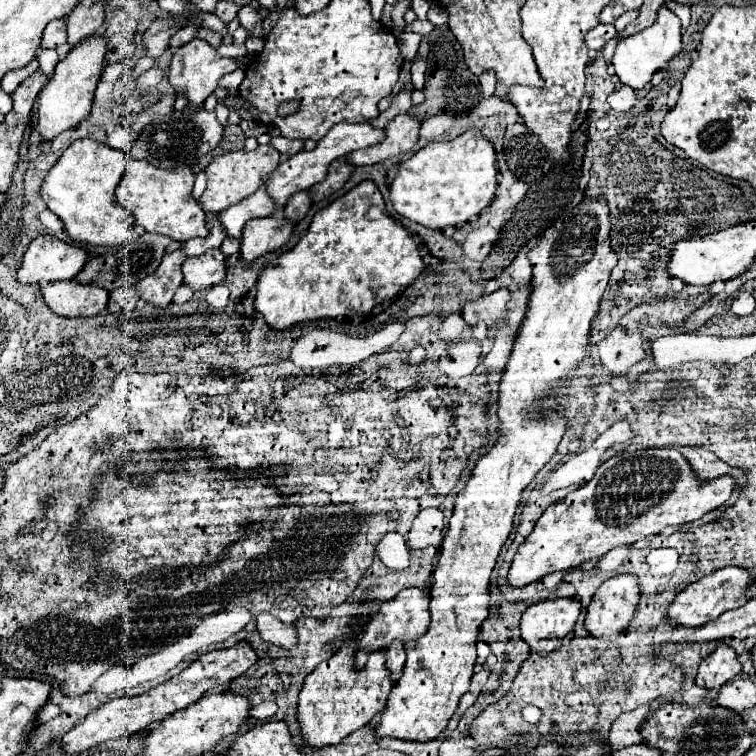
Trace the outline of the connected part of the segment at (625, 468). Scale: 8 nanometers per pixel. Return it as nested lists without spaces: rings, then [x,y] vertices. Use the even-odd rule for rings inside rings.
[[[625,449],[605,461],[591,481],[543,511],[535,529],[513,557],[509,583],[523,587],[553,571],[599,559],[619,545],[633,545],[639,539],[657,535],[669,525],[701,519],[705,513],[721,507],[733,489],[735,479],[731,475],[721,475],[713,481],[699,479],[677,449]]]

